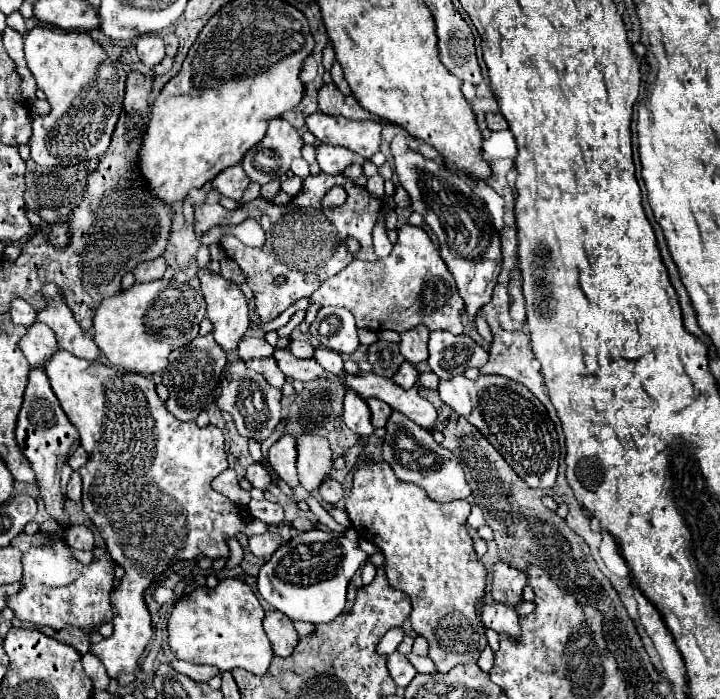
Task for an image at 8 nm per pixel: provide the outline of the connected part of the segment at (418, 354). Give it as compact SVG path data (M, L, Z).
M415 326L411 330L405 330L399 340L399 350L411 364L427 360L427 338L429 330L425 326Z

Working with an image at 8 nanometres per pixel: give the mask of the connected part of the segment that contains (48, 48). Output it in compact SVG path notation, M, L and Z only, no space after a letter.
M35 26L27 32L23 50L27 68L37 80L37 88L45 90L51 104L47 116L31 116L33 162L43 168L73 166L105 154L123 108L125 68L111 62L103 46L87 32L63 32Z

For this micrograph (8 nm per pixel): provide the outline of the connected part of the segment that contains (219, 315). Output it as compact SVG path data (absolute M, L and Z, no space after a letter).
M201 246L195 254L195 260L199 264L199 280L201 280L201 290L203 290L203 296L205 296L205 302L207 302L207 318L211 320L213 324L213 336L215 336L215 342L223 348L223 352L233 352L237 350L237 344L239 340L245 336L247 328L249 328L249 318L247 318L247 300L245 296L241 294L241 290L225 280L221 274L211 274L207 272L207 264L209 264L209 248L207 246Z

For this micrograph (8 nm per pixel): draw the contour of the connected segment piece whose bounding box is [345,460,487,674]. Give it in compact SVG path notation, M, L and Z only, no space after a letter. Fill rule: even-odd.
M363 462L353 474L353 486L349 498L345 500L345 510L351 518L353 528L363 540L373 542L385 556L385 574L389 584L395 590L405 592L411 598L411 626L417 636L423 636L429 642L429 658L435 662L439 674L447 674L457 664L471 664L479 660L479 654L487 646L485 626L477 614L477 606L485 598L487 572L479 562L473 540L467 532L469 502L455 500L453 504L433 502L421 486L411 482L401 482L395 478L395 472L387 462Z

